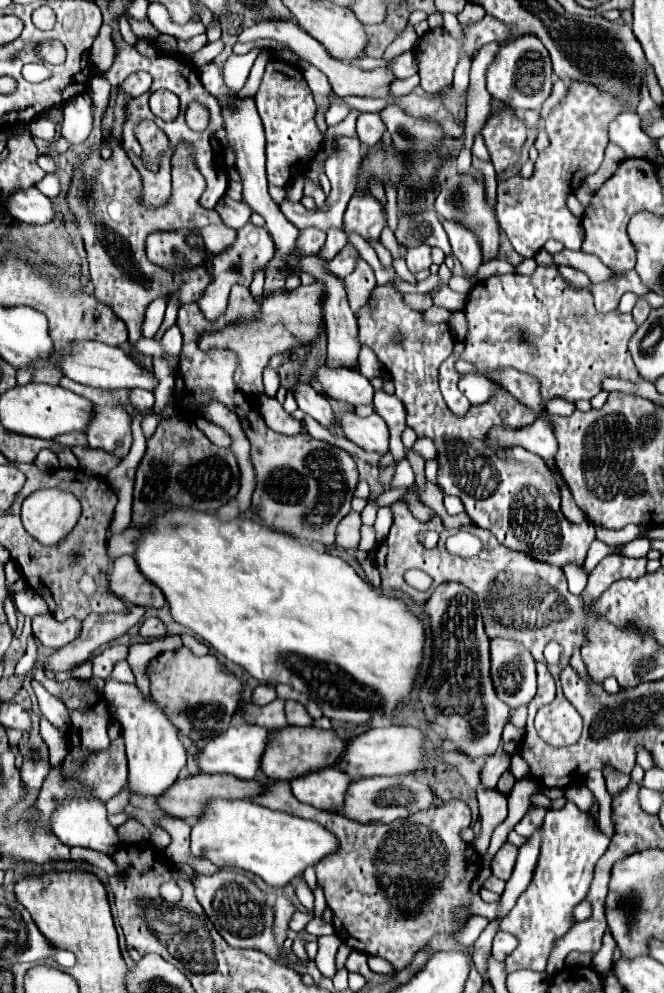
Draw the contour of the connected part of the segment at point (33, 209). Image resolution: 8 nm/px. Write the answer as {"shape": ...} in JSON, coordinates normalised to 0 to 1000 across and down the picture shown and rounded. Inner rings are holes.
{"shape":[[[54,188],[24,190],[21,194],[15,194],[9,198],[9,202],[12,202],[9,204],[12,215],[30,225],[66,227],[81,219],[75,200],[69,196],[63,196]]]}

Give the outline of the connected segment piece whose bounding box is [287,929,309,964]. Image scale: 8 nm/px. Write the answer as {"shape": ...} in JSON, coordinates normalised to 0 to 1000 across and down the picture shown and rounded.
{"shape":[[[435,936],[432,938],[432,944],[441,947],[440,957],[449,966],[461,971],[465,968],[464,962],[459,957],[461,948],[456,948],[447,939]]]}

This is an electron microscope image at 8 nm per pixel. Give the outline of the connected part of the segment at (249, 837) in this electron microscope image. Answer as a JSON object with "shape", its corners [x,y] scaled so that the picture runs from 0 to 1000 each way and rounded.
{"shape":[[[316,805],[310,811],[307,821],[295,825],[289,831],[289,861],[307,863],[319,867],[328,873],[358,873],[373,879],[383,879],[395,883],[407,893],[425,893],[434,887],[440,887],[446,881],[452,881],[461,873],[473,871],[494,859],[506,855],[506,843],[494,839],[488,833],[482,833],[473,827],[443,823],[428,817],[410,817],[404,813],[395,813],[389,809],[380,809],[373,805],[367,807],[349,807],[349,805]]]}

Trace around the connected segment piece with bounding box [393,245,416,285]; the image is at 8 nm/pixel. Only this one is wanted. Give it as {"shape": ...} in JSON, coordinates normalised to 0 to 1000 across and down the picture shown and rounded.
{"shape":[[[601,247],[601,251],[604,253],[604,258],[601,261],[592,263],[593,271],[596,275],[599,275],[599,277],[608,281],[608,283],[614,283],[614,285],[620,285],[620,287],[623,287],[623,285],[627,285],[627,281],[623,281],[623,277],[614,273],[610,264],[611,250],[605,247]]]}

